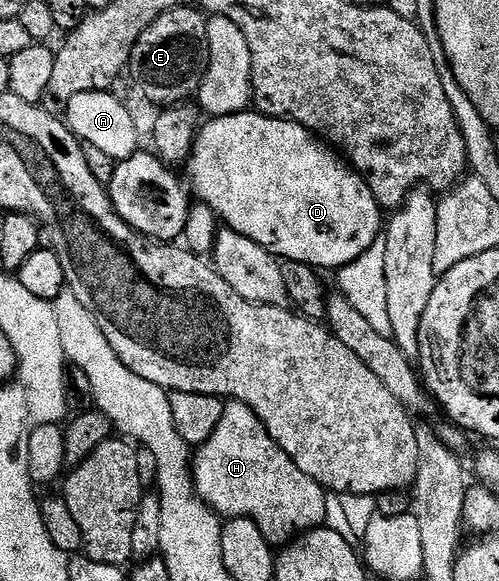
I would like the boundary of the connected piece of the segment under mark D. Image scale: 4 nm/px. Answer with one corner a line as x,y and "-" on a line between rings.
255,110
235,112
229,116
214,116
207,122
209,124
205,128
203,125
197,131
196,139
192,142
192,154
187,161
186,167
188,167
188,176
192,179
192,188
200,195
197,197
207,204
227,227
234,229
238,234
242,234
254,242
258,242
258,246
262,246
277,258
309,264
310,267
317,270
325,270
324,268
339,270
344,268
354,262
364,251
368,250
376,236
381,235
382,216
380,220
380,215
382,215
382,209
379,202
374,198
370,186
366,183
364,177
348,163
347,159
337,155
316,133
308,128
303,128
300,124
295,124
292,120
280,120
276,116
264,116
261,112

